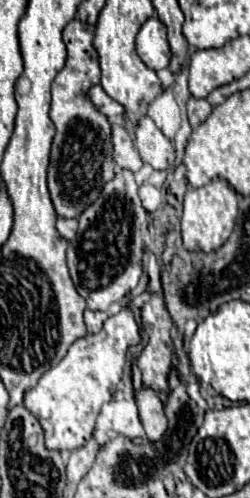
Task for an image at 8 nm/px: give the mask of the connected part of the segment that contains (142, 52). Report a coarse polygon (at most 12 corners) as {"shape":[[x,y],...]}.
{"shape":[[158,16],[142,24],[136,52],[156,72],[172,54]]}

